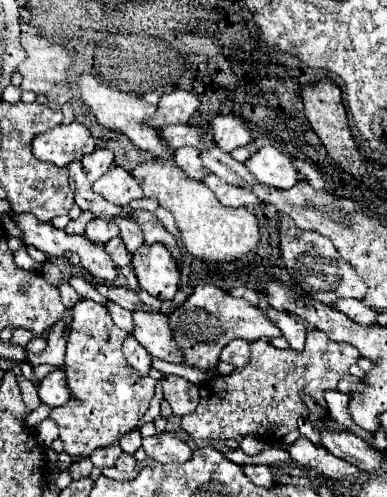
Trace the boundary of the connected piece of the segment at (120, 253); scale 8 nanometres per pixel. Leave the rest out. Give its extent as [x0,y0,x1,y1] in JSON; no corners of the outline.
[106,236,132,268]

